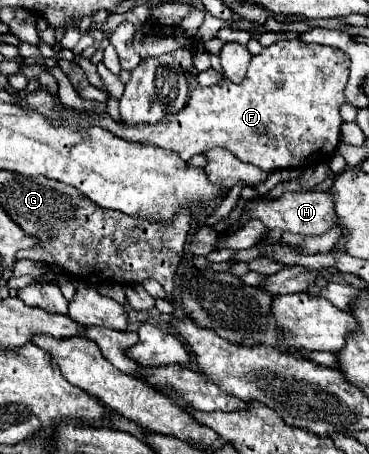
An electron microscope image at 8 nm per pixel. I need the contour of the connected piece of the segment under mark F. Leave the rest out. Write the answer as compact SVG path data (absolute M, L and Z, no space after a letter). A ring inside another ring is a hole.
M292 38L262 48L262 52L252 58L248 74L240 84L222 80L210 88L196 86L182 112L162 118L156 126L118 126L108 114L96 114L94 120L76 116L76 110L72 108L58 110L46 90L24 94L24 108L38 110L54 124L74 128L102 126L128 142L172 150L180 154L182 160L190 160L196 154L220 146L230 150L238 160L254 164L266 172L284 168L304 170L320 162L330 162L330 156L338 148L342 126L338 108L346 102L344 88L348 82L348 66L350 58L342 50Z

